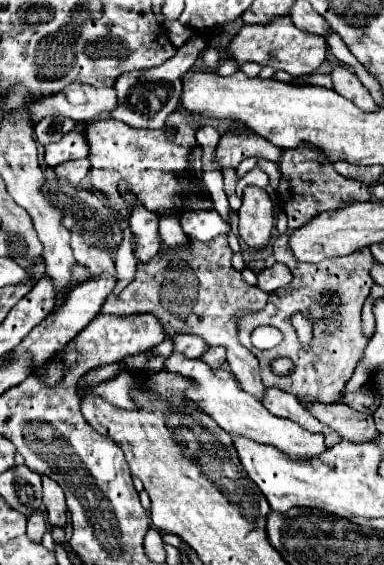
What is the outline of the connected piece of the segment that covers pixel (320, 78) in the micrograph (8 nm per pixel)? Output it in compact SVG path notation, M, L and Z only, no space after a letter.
M308 74L304 76L300 76L294 79L297 84L312 84L312 85L318 85L321 87L326 88L333 88L332 79L329 74Z

